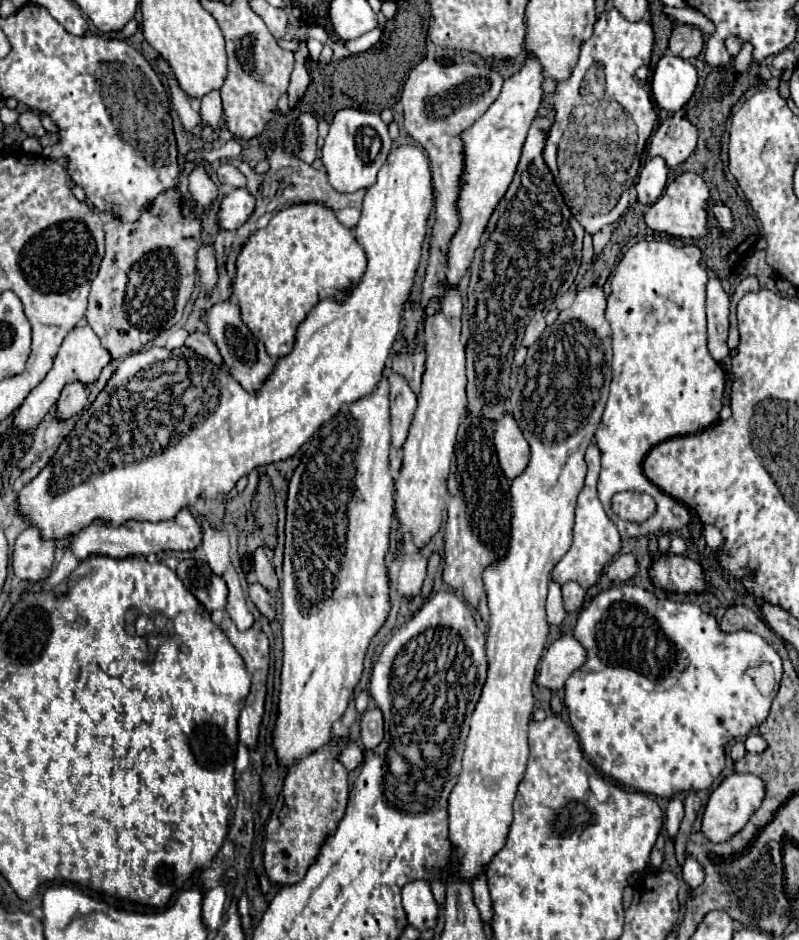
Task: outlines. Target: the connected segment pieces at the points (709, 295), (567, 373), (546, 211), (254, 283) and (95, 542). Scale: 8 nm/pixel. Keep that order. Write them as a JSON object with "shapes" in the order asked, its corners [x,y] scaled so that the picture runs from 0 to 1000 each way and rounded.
{"shapes":[[[[889,295],[884,310],[884,337],[886,337],[886,376],[901,386],[911,380],[911,314],[906,312],[901,297]]],[[[736,305],[723,310],[713,329],[701,331],[698,339],[683,350],[683,354],[661,369],[658,386],[648,395],[648,405],[641,416],[641,439],[663,471],[663,493],[653,505],[641,512],[641,573],[636,588],[628,597],[613,601],[606,607],[606,627],[611,633],[613,663],[608,678],[611,720],[601,739],[601,746],[588,763],[588,780],[578,805],[578,822],[561,850],[561,878],[566,914],[576,916],[576,933],[591,937],[613,914],[631,901],[636,880],[641,876],[641,852],[646,837],[658,820],[661,812],[661,769],[668,756],[668,720],[671,707],[686,682],[683,661],[683,631],[688,607],[703,595],[716,580],[716,559],[721,529],[731,518],[733,490],[731,480],[738,473],[746,454],[761,424],[761,412],[766,405],[766,354],[756,337],[758,314],[751,305]]],[[[678,107],[661,139],[646,186],[616,227],[596,265],[583,331],[588,335],[588,361],[583,367],[583,422],[586,439],[621,450],[633,439],[643,376],[653,365],[661,339],[708,312],[728,280],[731,241],[718,233],[681,173],[681,152],[691,135],[693,118]]],[[[378,216],[343,227],[335,241],[323,244],[303,263],[295,286],[293,314],[303,331],[303,341],[315,352],[315,356],[330,365],[333,373],[350,382],[368,371],[373,346],[385,337],[395,322],[406,318],[431,318],[431,314],[436,314],[436,310],[451,301],[458,288],[458,271],[446,259],[441,244],[431,241],[416,222],[401,216]]],[[[225,541],[218,552],[200,554],[200,556],[163,552],[155,559],[143,561],[128,552],[120,552],[88,573],[85,584],[100,597],[118,588],[155,595],[165,590],[185,590],[185,588],[200,588],[200,586],[243,586],[250,580],[250,573],[253,573],[253,565],[250,565],[248,552],[238,546],[238,541]]]]}

